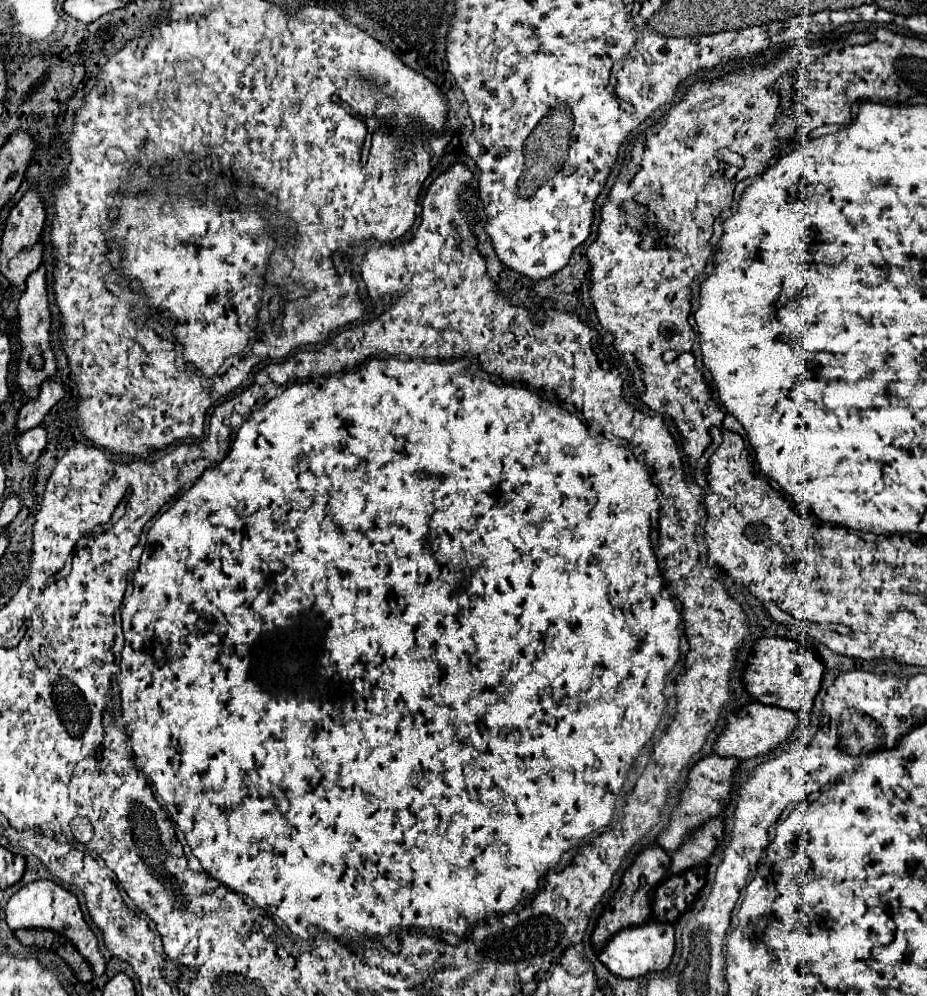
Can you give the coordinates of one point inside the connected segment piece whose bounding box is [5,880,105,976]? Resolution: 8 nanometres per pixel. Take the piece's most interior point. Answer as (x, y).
(43, 904)

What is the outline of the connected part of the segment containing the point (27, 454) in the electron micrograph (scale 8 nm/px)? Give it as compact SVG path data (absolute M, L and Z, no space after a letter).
M37 426L37 428L27 430L27 434L23 434L23 438L19 436L17 450L19 450L19 454L25 462L33 464L39 458L45 444L47 444L47 432L45 432L43 426Z

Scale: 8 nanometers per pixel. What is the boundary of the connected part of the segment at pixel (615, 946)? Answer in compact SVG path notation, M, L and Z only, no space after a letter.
M647 922L641 926L631 926L617 932L607 946L601 950L599 960L621 978L639 978L647 972L661 972L669 966L673 956L673 926L669 922Z

